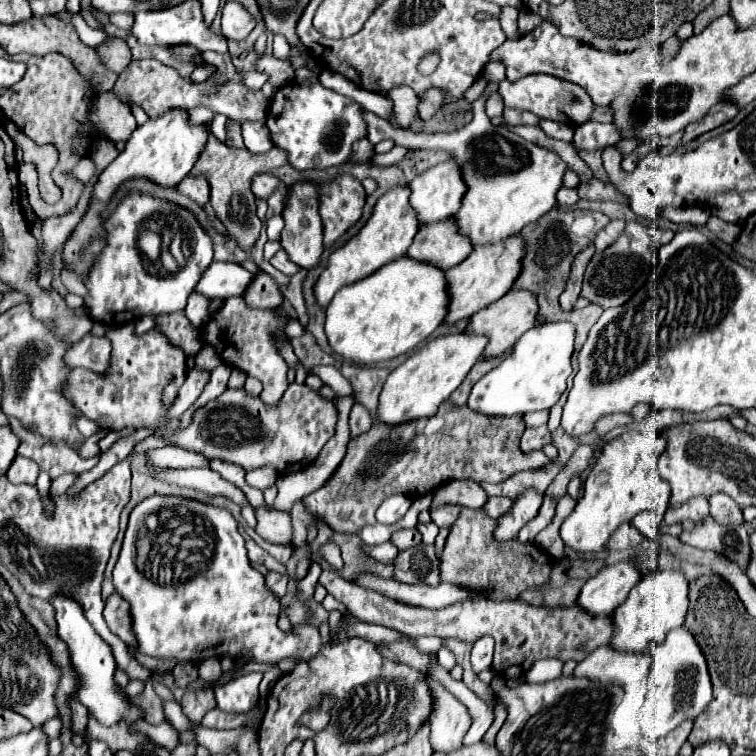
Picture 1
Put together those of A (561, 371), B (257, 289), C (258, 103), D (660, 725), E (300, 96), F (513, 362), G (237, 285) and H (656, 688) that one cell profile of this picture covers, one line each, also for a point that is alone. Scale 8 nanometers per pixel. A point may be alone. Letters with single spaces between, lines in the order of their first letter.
A F
B
C
D H
E
G

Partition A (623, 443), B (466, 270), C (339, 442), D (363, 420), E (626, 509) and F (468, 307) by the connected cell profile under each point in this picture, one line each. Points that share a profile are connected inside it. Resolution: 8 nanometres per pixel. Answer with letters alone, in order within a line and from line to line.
A E
B F
C
D

